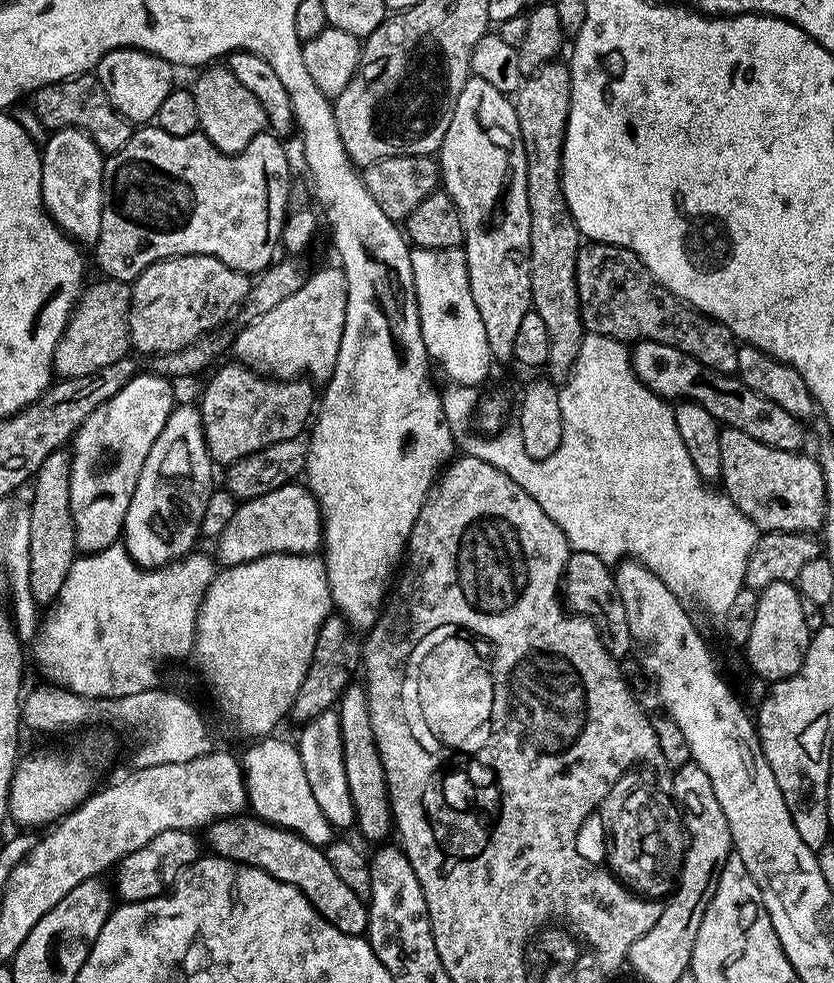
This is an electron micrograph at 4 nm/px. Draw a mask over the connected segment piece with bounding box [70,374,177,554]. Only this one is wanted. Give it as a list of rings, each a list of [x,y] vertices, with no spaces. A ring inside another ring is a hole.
[[[137,374],[114,398],[102,402],[102,406],[82,422],[71,441],[70,512],[74,514],[76,546],[81,553],[101,552],[121,539],[126,510],[130,510],[130,498],[134,498],[134,486],[138,486],[138,474],[142,474],[146,454],[150,454],[150,446],[154,446],[158,434],[162,434],[162,426],[166,426],[166,418],[177,403],[172,384],[167,376]]]

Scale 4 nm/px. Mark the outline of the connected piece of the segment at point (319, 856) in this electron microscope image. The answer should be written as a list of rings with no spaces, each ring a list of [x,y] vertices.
[[[241,814],[226,820],[215,820],[214,823],[207,825],[207,832],[207,847],[209,844],[212,847],[209,849],[215,855],[222,856],[225,860],[237,860],[240,864],[249,864],[255,868],[260,868],[266,874],[294,886],[311,902],[316,913],[322,918],[326,918],[326,922],[330,922],[330,926],[342,930],[342,934],[364,936],[367,933],[368,905],[366,901],[354,894],[354,890],[350,890],[350,886],[346,886],[346,882],[342,882],[342,878],[338,878],[338,874],[334,874],[334,866],[330,866],[328,853],[325,849],[315,848],[310,842],[301,838],[299,834],[291,832],[289,828],[280,828],[276,824],[268,824],[264,820],[256,819],[251,814]]]

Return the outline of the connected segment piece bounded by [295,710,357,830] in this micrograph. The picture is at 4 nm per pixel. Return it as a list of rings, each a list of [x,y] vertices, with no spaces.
[[[339,711],[318,714],[318,718],[308,721],[299,731],[300,740],[295,741],[295,746],[302,758],[302,770],[306,770],[306,778],[310,781],[310,791],[317,799],[322,814],[326,814],[333,829],[340,830],[348,827],[351,829],[357,818],[354,802],[350,798],[350,786],[346,782],[344,739]]]

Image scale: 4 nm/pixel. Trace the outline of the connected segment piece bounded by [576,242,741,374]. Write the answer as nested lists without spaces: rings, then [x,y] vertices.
[[[595,242],[581,243],[576,255],[576,289],[580,303],[580,320],[584,323],[585,332],[606,334],[615,340],[635,342],[637,340],[653,340],[662,342],[666,346],[674,346],[674,350],[682,350],[682,354],[690,354],[702,366],[715,372],[736,372],[738,366],[738,350],[741,345],[736,335],[722,322],[712,316],[705,316],[696,308],[685,304],[666,286],[662,286],[650,274],[650,270],[640,261],[640,256],[629,248],[614,246],[613,244],[598,244]]]

